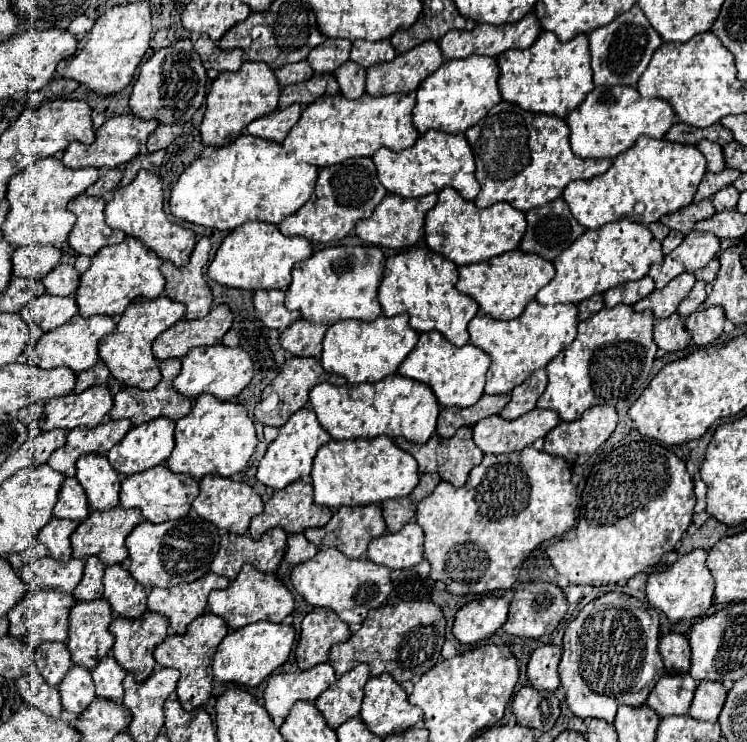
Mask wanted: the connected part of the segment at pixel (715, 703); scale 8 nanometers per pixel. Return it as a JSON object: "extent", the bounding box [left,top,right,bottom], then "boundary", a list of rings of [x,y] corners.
{"extent":[689,681,727,721],"boundary":[[[701,681],[695,691],[689,715],[701,721],[717,721],[723,709],[725,697],[727,697],[727,689],[721,683]]]}

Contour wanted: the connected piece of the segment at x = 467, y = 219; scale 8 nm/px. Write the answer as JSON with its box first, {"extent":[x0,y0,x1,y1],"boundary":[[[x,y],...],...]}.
{"extent":[423,187,525,265],"boundary":[[[445,187],[439,191],[437,205],[425,215],[423,233],[429,249],[449,257],[455,265],[467,265],[517,249],[525,227],[525,215],[511,205],[497,203],[487,209],[477,209],[473,201],[469,203],[455,189]]]}

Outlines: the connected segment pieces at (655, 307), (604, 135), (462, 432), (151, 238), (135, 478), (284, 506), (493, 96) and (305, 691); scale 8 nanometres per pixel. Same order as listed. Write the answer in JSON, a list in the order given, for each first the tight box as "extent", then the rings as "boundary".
[{"extent":[633,273,695,319],"boundary":[[[681,273],[673,281],[669,281],[663,289],[655,289],[649,297],[635,303],[633,309],[635,311],[651,309],[655,319],[665,319],[677,311],[677,305],[687,297],[693,285],[695,285],[693,273]]]},{"extent":[567,87,675,159],"boundary":[[[595,87],[585,101],[567,117],[571,129],[571,149],[577,157],[605,157],[615,159],[619,153],[635,145],[641,135],[663,139],[673,125],[675,113],[667,101],[643,99],[635,87]]]},{"extent":[395,427,483,487],"boundary":[[[461,427],[451,439],[433,435],[427,443],[419,445],[419,443],[409,443],[401,437],[395,439],[395,445],[407,453],[411,453],[417,463],[419,463],[419,473],[439,473],[443,481],[451,483],[453,487],[461,487],[467,481],[469,471],[481,463],[483,459],[483,451],[473,443],[473,435],[471,435],[471,427]]]},{"extent":[105,171,195,267],"boundary":[[[139,171],[137,177],[125,185],[115,189],[113,199],[105,207],[105,217],[111,229],[119,229],[129,237],[139,239],[143,245],[147,245],[153,253],[157,253],[159,259],[171,261],[175,267],[185,267],[189,263],[191,251],[195,247],[195,233],[179,223],[173,223],[167,219],[163,211],[163,189],[161,179],[151,171]]]},{"extent":[119,465,199,523],"boundary":[[[157,465],[143,473],[125,477],[121,483],[119,501],[121,501],[121,507],[125,507],[125,509],[131,509],[131,507],[139,509],[143,513],[143,517],[151,523],[165,523],[171,519],[185,517],[189,513],[191,503],[197,497],[197,493],[199,493],[199,487],[197,487],[195,479],[191,479],[189,475],[171,473],[167,469],[167,465]]]},{"extent":[249,481,333,539],"boundary":[[[295,481],[289,487],[273,493],[273,497],[265,503],[265,511],[251,519],[249,533],[251,533],[253,539],[261,537],[265,531],[269,531],[273,527],[281,527],[285,533],[303,533],[309,527],[323,527],[323,525],[327,525],[331,515],[333,513],[331,513],[329,507],[313,505],[313,487],[309,483]]]},{"extent":[413,55,501,135],"boundary":[[[473,55],[467,59],[445,61],[433,75],[429,75],[415,93],[413,125],[423,135],[429,129],[445,133],[465,133],[469,127],[479,123],[493,105],[501,101],[497,87],[499,67],[495,59]]]},{"extent":[265,663,337,721],"boundary":[[[331,663],[315,665],[307,671],[297,673],[279,673],[273,675],[265,687],[265,709],[271,715],[271,719],[283,721],[293,703],[297,701],[309,701],[313,703],[327,687],[335,683],[337,675]]]}]

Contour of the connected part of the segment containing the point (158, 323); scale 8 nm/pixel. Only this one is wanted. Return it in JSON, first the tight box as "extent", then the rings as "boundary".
{"extent":[99,297,185,389],"boundary":[[[157,297],[155,301],[143,301],[131,303],[129,309],[123,313],[121,321],[117,323],[115,331],[105,335],[99,341],[99,357],[109,367],[111,375],[121,381],[125,387],[137,387],[137,389],[153,389],[161,381],[159,373],[159,361],[151,353],[153,341],[171,325],[175,325],[185,313],[185,305],[169,299],[169,297]]]}

